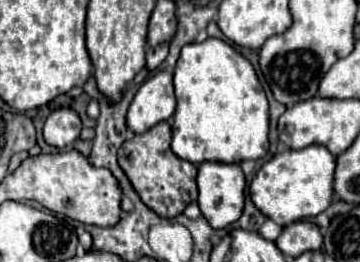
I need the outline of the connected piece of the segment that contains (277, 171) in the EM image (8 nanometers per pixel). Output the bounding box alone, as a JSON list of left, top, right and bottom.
[250,146,336,226]

